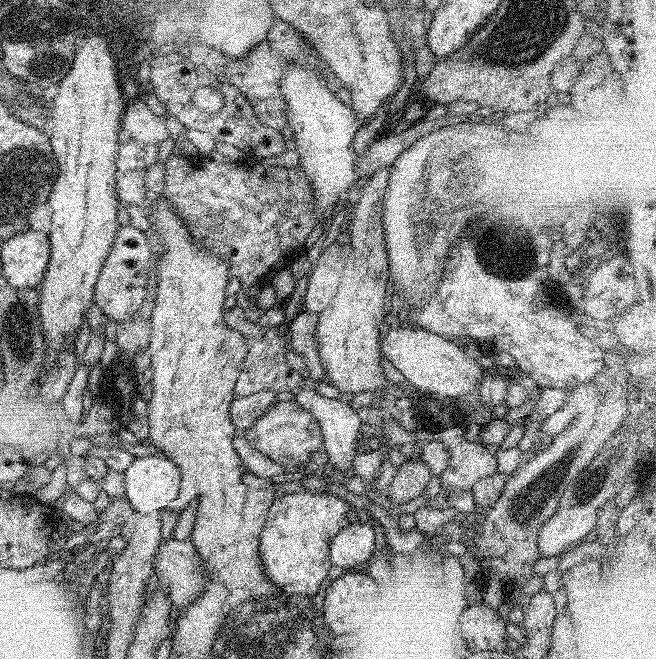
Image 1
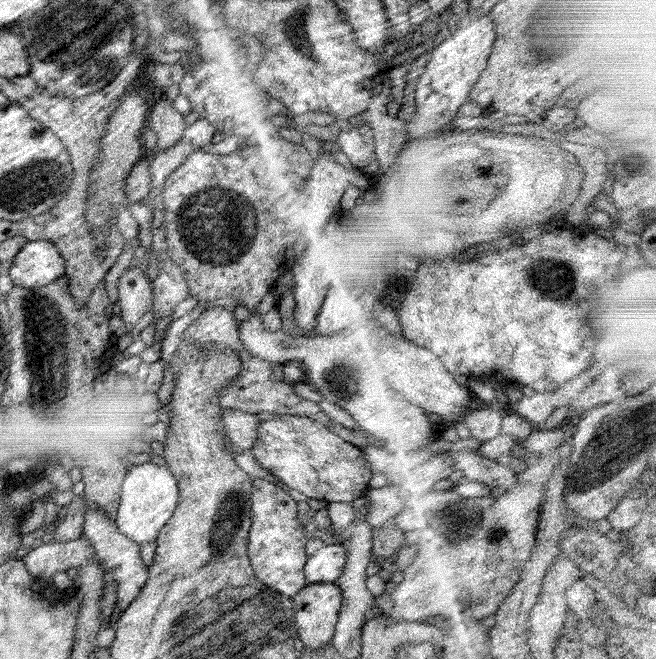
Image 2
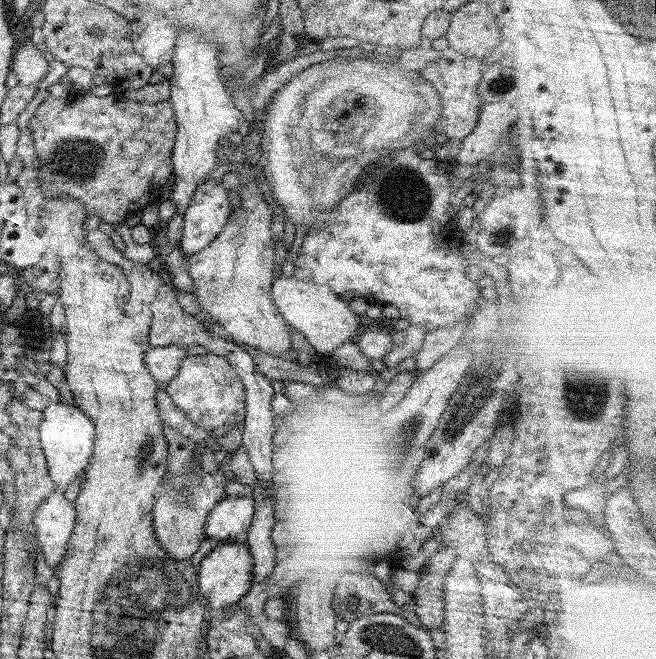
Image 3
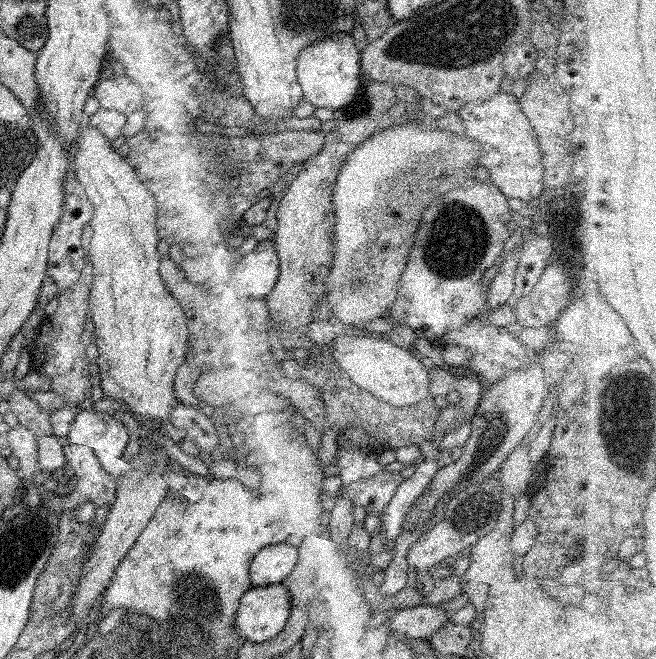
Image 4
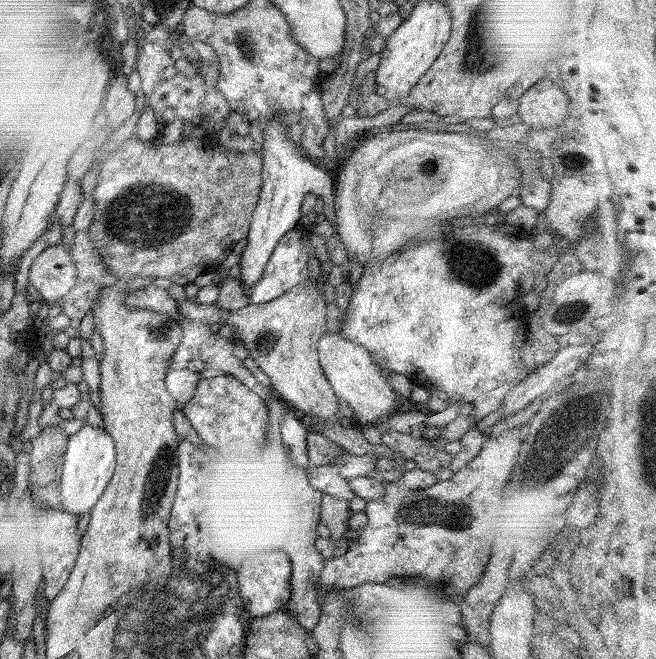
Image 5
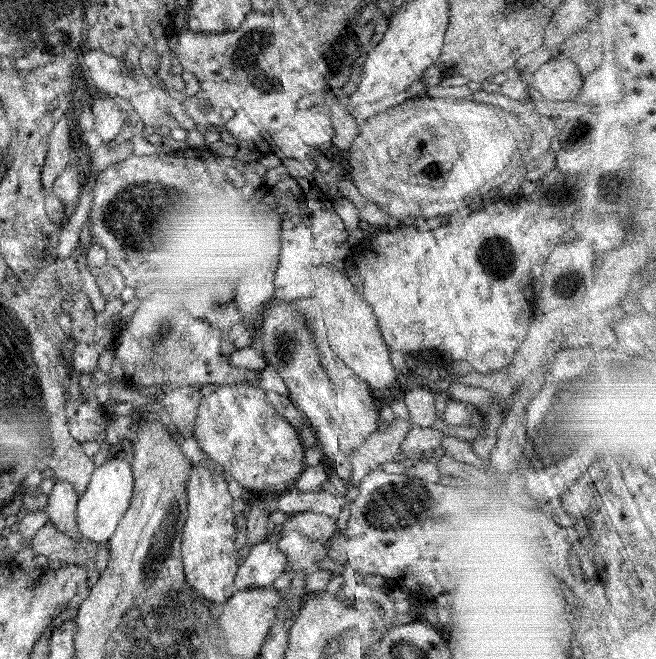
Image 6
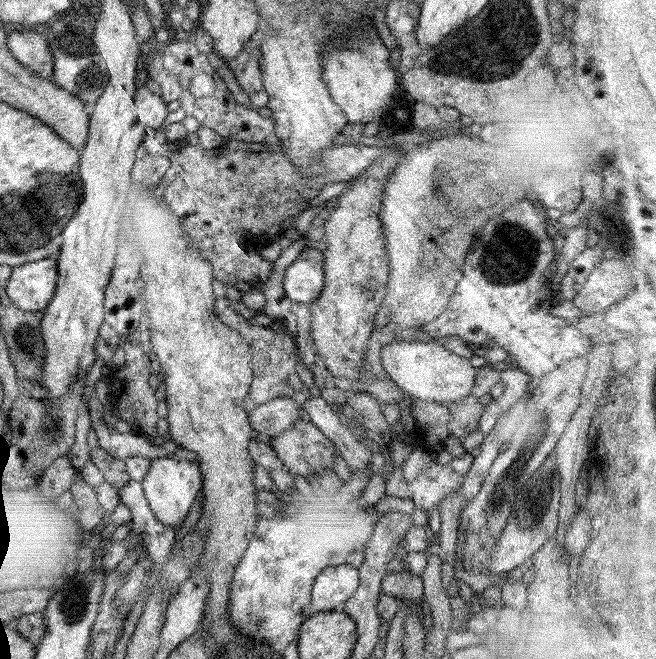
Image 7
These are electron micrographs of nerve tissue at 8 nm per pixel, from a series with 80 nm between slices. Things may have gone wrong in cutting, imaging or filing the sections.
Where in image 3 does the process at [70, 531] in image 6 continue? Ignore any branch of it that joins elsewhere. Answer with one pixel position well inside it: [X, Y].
[54, 521]

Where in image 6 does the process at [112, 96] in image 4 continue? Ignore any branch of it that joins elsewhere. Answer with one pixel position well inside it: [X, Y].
[110, 122]

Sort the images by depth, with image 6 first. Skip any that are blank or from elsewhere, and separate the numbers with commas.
6, 2, 5, 3, 1, 7, 4

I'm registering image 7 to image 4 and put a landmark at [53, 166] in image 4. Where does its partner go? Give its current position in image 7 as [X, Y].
[103, 213]

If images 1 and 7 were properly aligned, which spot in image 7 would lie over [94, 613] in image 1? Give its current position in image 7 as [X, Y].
[90, 642]

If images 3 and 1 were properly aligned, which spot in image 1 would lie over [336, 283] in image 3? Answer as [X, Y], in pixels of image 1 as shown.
[444, 329]

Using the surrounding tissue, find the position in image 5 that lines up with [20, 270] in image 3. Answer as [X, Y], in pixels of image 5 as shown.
[47, 301]

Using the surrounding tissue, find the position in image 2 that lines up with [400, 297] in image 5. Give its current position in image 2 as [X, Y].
[470, 306]

